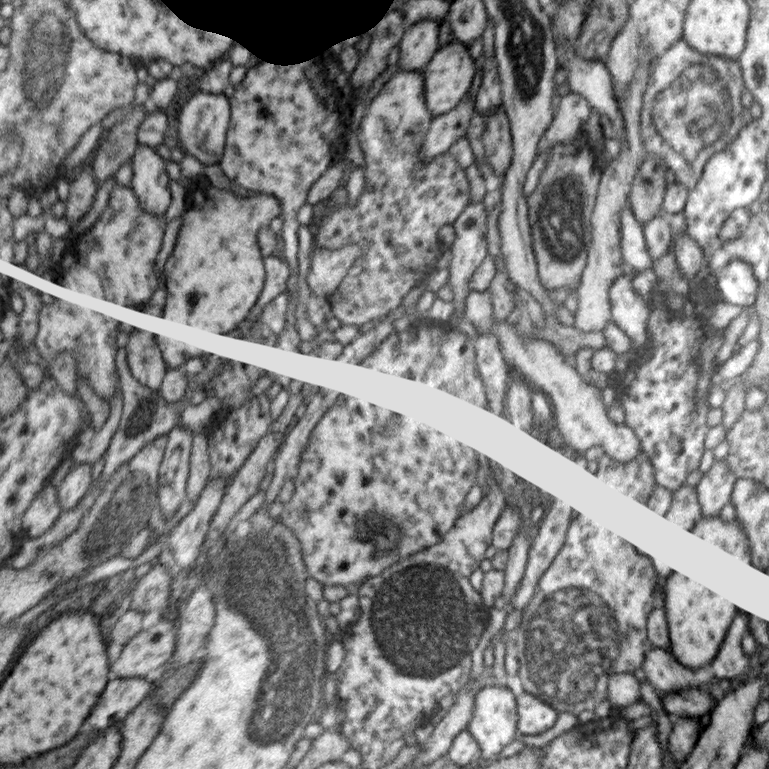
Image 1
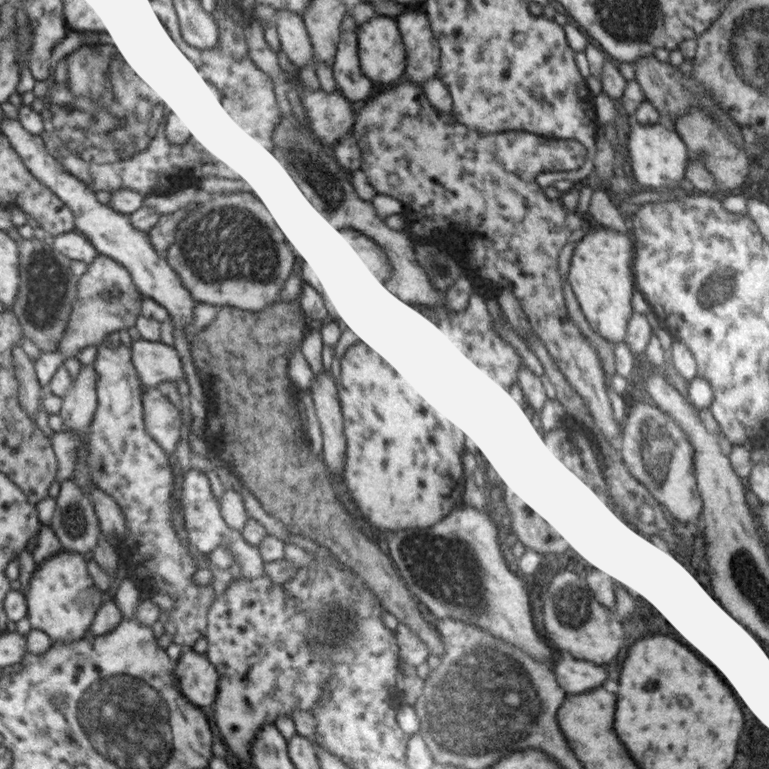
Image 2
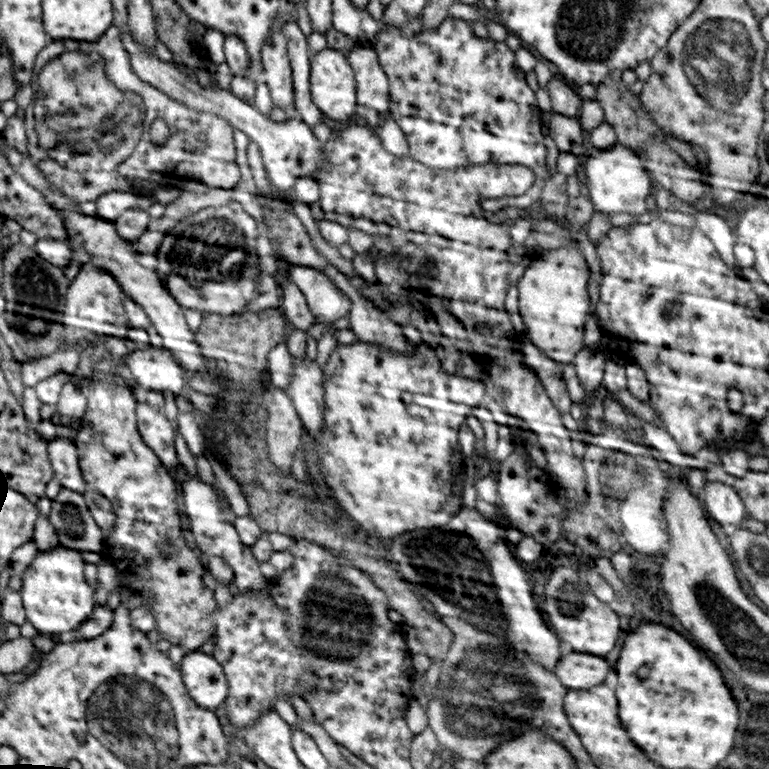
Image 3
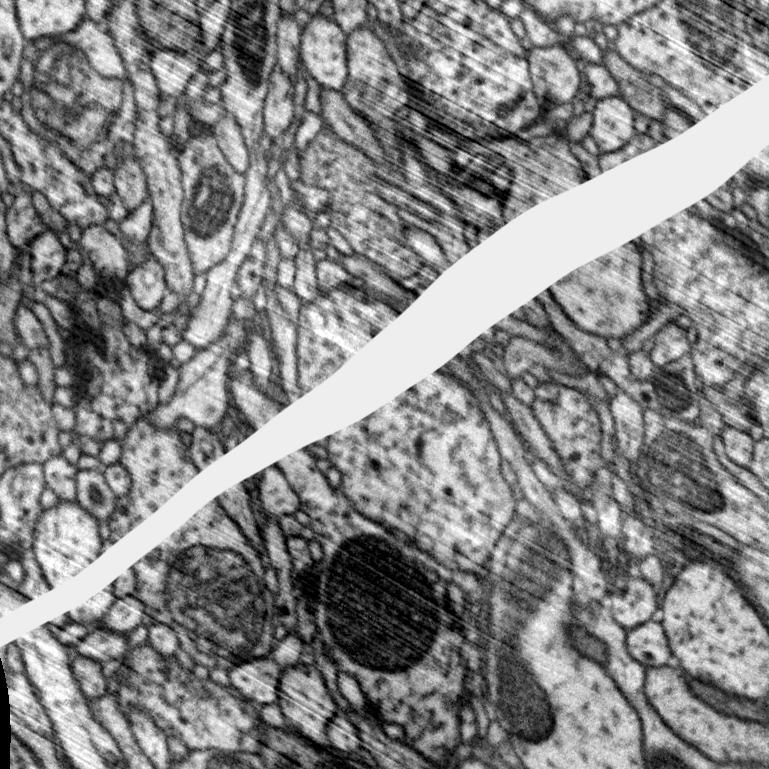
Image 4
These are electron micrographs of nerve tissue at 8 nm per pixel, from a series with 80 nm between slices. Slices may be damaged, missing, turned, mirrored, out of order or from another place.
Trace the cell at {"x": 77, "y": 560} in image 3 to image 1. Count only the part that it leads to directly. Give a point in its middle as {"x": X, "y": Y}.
{"x": 699, "y": 602}

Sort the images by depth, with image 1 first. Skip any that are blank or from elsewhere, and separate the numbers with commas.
1, 4, 3, 2

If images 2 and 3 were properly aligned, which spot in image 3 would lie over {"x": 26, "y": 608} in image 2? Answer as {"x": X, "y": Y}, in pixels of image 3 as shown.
{"x": 28, "y": 610}

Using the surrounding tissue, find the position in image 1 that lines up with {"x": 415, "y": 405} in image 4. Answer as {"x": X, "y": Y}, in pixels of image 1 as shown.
{"x": 380, "y": 427}

